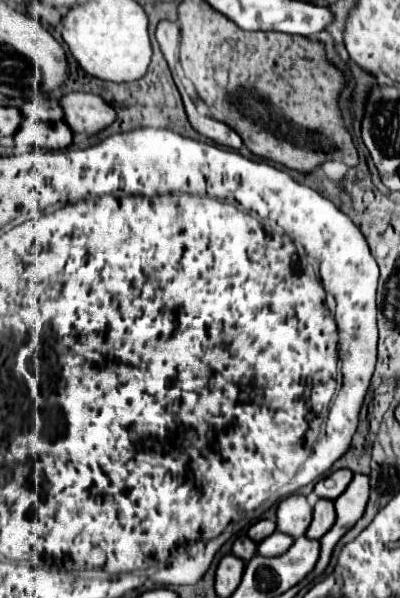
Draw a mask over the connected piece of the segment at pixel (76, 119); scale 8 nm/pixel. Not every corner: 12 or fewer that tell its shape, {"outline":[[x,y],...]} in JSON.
{"outline":[[67,93],[59,103],[73,133],[93,135],[115,121],[93,93]]}

